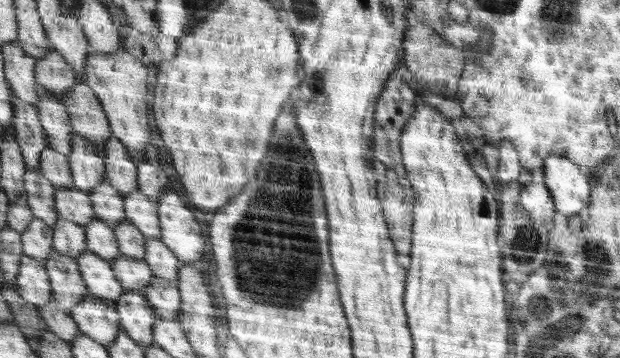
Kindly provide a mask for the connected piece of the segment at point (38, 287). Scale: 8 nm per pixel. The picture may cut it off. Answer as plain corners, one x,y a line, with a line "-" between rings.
30,255
23,256
17,284
21,295
35,305
55,300
50,273
45,263

